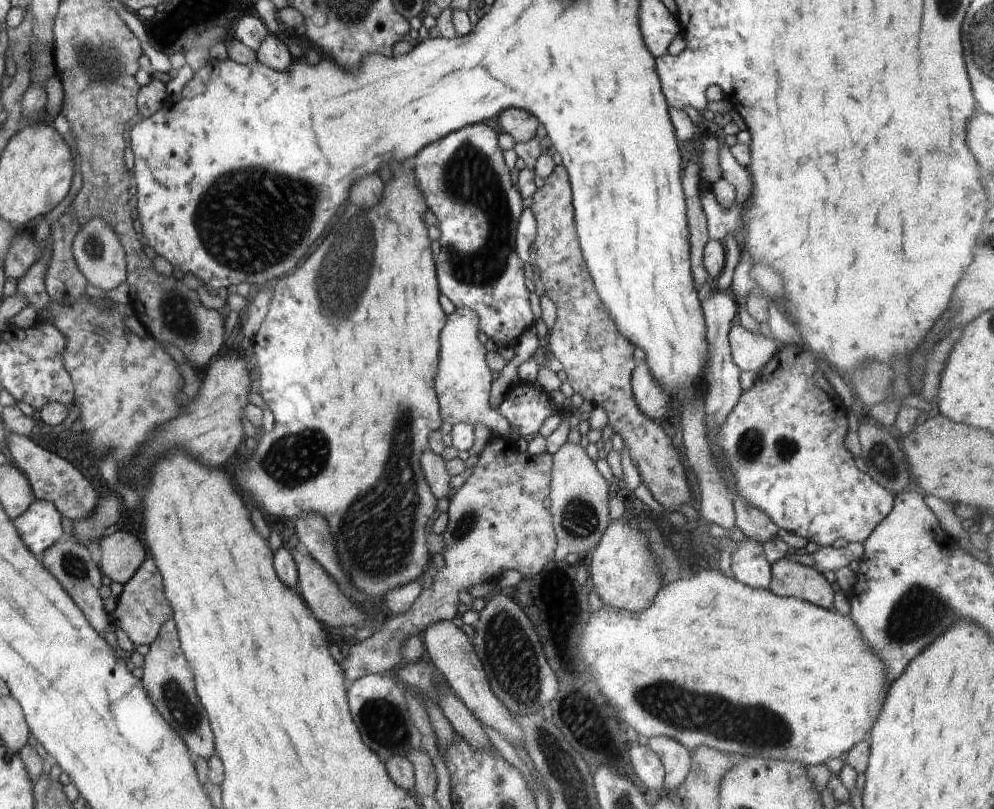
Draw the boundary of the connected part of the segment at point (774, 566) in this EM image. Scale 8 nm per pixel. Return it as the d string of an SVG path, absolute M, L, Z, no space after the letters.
M784 558L771 563L771 575L768 590L775 595L799 598L816 606L835 610L835 592L824 575L815 568Z

